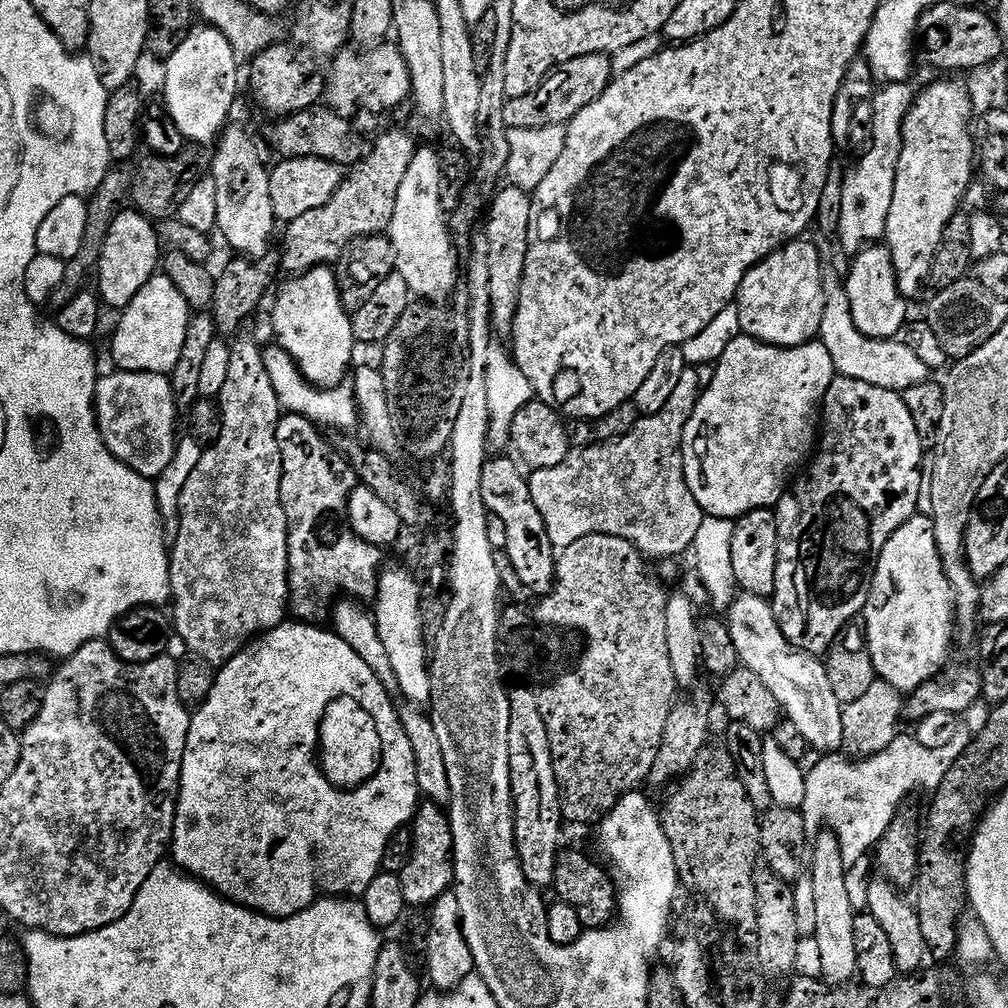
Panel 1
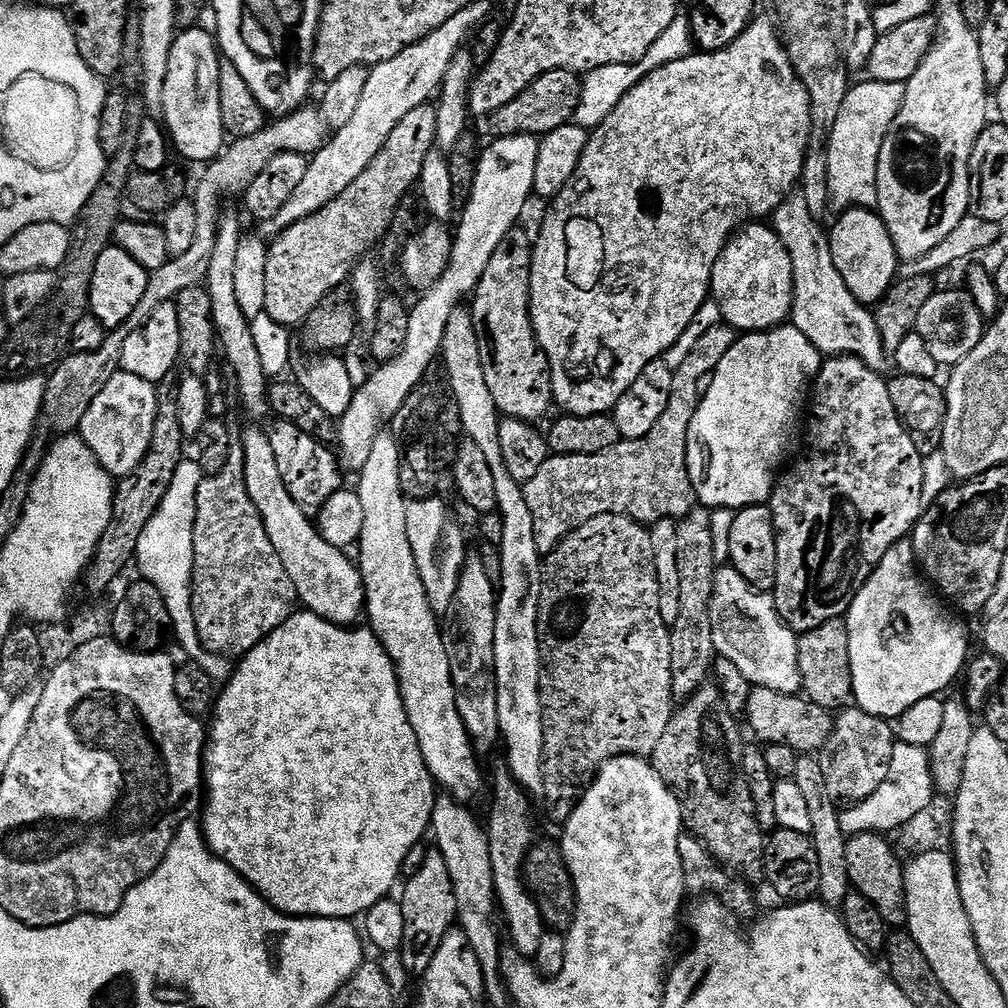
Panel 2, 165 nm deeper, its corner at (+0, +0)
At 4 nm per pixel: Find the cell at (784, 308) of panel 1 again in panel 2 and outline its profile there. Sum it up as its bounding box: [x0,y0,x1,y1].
[710,222,794,334]

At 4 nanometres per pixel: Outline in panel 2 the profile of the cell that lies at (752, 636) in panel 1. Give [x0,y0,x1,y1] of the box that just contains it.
[711,567,802,695]

